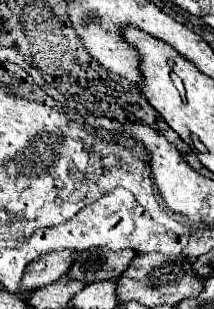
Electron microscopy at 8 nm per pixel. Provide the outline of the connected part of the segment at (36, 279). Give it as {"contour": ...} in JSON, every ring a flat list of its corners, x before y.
{"contour":[[55,250,51,254,43,254,35,262,31,262,23,276,23,290,39,290,55,280,59,280,73,262,73,250]]}

